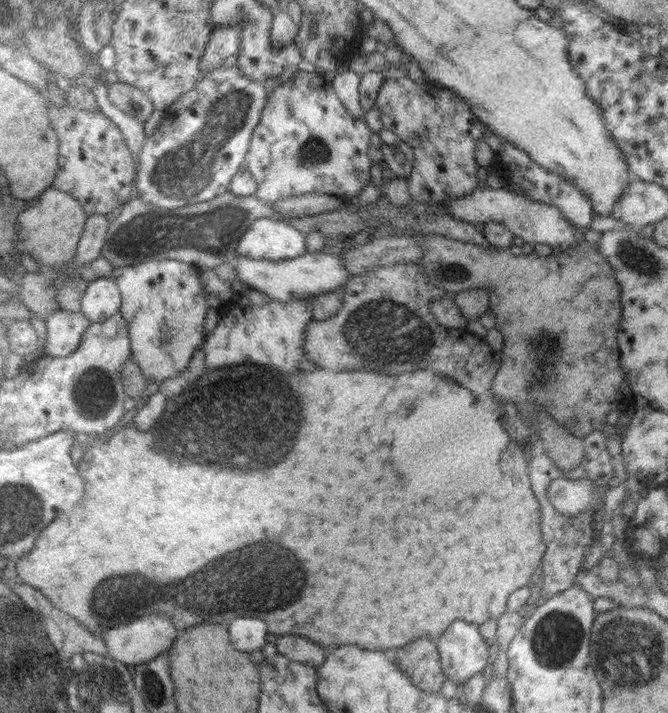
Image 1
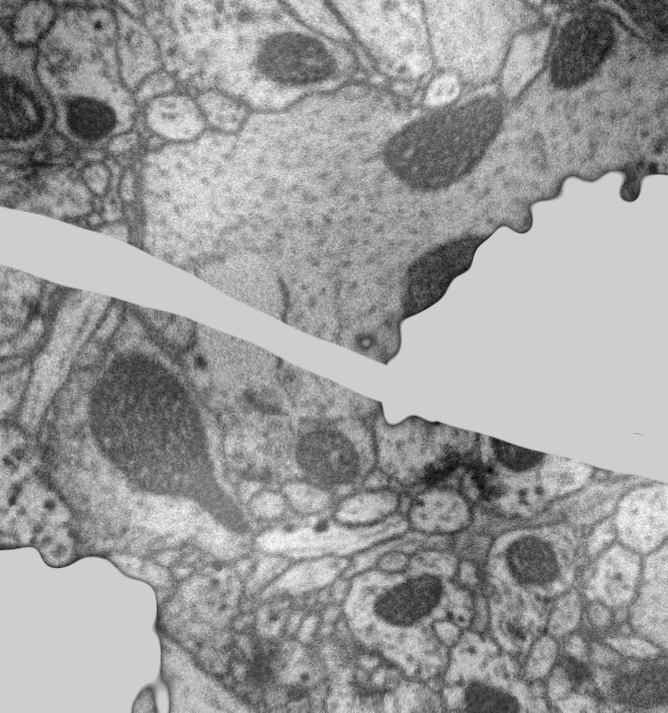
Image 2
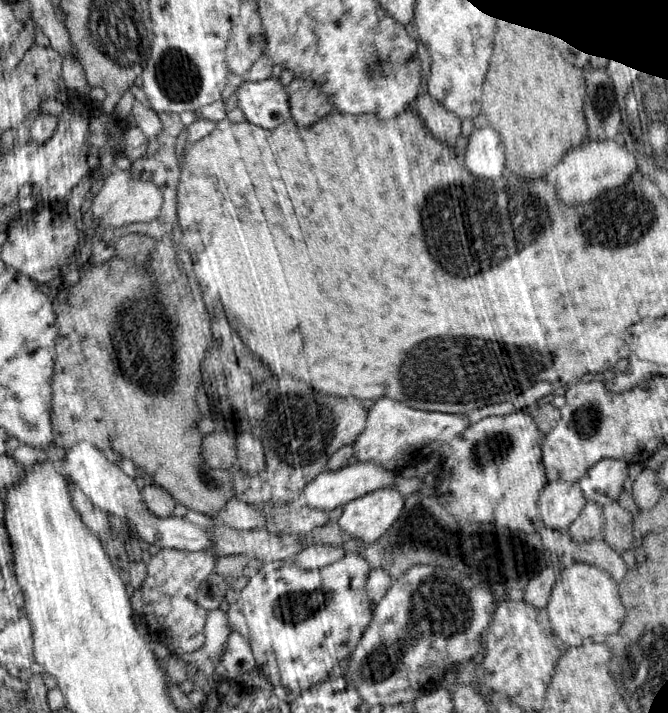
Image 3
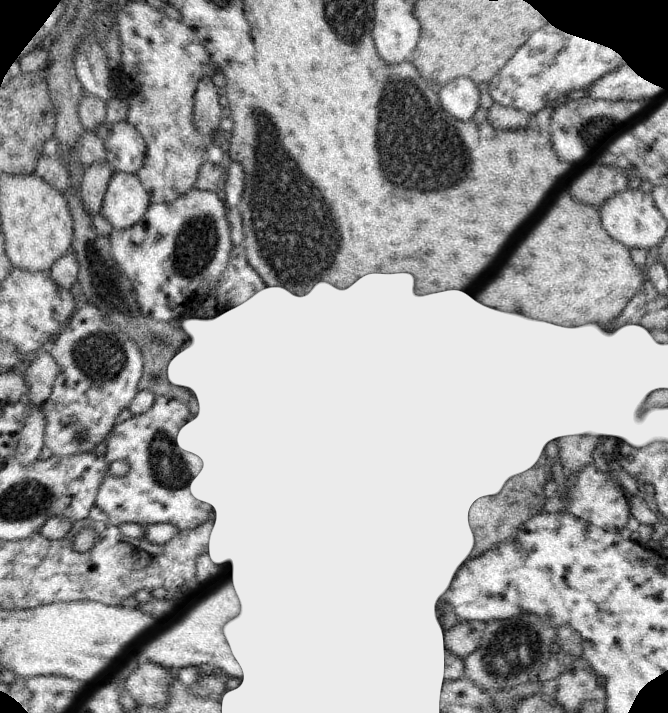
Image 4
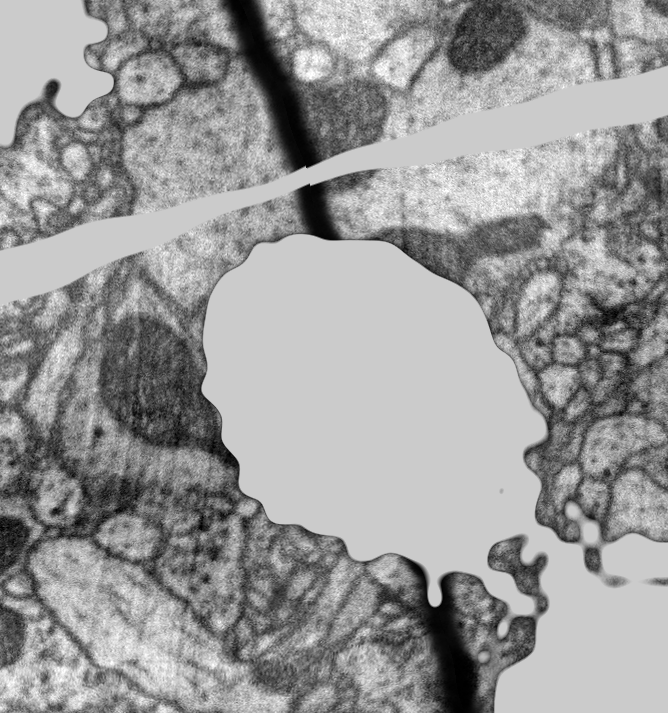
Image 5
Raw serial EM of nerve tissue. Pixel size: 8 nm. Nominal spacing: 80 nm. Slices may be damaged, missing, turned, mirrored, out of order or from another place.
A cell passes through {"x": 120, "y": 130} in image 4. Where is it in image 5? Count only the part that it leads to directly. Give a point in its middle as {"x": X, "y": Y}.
{"x": 569, "y": 350}

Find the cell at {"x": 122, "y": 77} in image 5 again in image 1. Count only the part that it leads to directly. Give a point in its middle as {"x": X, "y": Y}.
{"x": 462, "y": 652}

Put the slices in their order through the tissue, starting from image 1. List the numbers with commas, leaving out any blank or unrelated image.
1, 3, 4, 2, 5

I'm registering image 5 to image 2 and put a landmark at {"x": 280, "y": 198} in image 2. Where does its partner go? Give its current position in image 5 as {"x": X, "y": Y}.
{"x": 272, "y": 156}

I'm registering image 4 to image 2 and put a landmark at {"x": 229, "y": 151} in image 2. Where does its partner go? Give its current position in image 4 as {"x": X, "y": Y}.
{"x": 558, "y": 219}

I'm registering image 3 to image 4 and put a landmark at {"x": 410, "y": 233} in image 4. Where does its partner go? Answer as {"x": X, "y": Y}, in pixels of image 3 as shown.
{"x": 404, "y": 282}

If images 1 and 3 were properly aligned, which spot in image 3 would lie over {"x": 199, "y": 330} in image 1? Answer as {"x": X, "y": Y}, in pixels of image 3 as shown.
{"x": 459, "y": 441}

